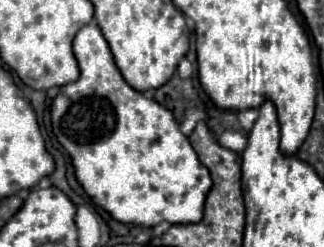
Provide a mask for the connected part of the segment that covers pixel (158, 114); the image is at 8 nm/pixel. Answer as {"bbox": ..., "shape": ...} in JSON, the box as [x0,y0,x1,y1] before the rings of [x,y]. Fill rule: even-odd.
{"bbox":[52,20,212,228],"shape":[[[94,20],[82,26],[76,34],[74,56],[82,74],[76,82],[62,86],[54,98],[52,130],[58,142],[72,156],[76,178],[84,186],[86,194],[112,218],[124,224],[152,228],[164,220],[170,224],[200,222],[204,214],[204,200],[212,188],[212,178],[208,168],[198,160],[188,136],[180,132],[180,124],[176,122],[174,114],[156,100],[146,98],[142,92],[126,84],[114,62],[110,46]]]}

